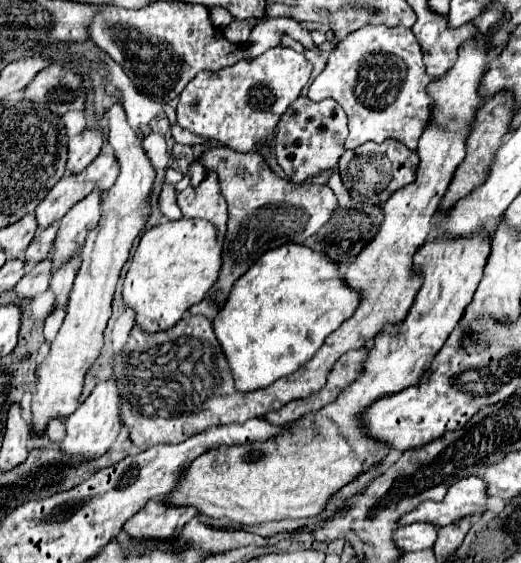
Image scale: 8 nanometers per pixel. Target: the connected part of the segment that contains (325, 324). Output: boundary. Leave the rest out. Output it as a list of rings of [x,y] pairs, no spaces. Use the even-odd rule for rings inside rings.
[[[283,244],[261,256],[249,272],[245,272],[231,288],[227,302],[213,318],[213,330],[221,344],[221,350],[229,362],[229,370],[235,380],[237,392],[253,392],[267,388],[275,380],[293,374],[301,364],[309,362],[325,338],[351,316],[359,304],[357,292],[353,292],[337,276],[337,264],[329,262],[325,254],[313,252],[307,246]]]

